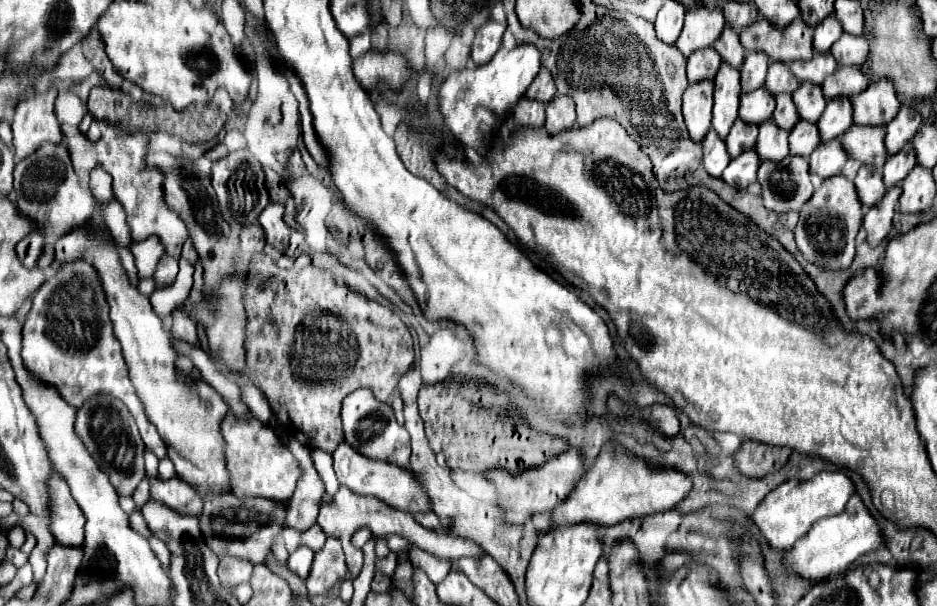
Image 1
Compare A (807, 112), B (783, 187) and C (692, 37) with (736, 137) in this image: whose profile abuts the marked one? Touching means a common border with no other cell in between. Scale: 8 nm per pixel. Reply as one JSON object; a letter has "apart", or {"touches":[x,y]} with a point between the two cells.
{"A":"apart","B":"apart","C":"apart"}

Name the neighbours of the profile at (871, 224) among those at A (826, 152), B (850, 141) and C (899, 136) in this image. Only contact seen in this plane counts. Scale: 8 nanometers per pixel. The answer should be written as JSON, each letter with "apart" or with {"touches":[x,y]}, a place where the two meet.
{"A":"apart","B":"apart","C":"apart"}

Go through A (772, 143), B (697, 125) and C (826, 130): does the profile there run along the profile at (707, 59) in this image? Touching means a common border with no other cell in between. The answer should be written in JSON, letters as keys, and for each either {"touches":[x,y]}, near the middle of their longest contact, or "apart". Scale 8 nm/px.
{"A":"apart","B":{"touches":[701,81]},"C":"apart"}

